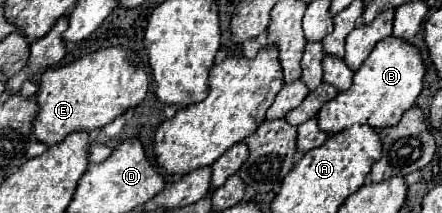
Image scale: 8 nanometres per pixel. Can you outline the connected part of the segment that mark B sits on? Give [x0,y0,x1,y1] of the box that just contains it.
[317,36,425,134]

